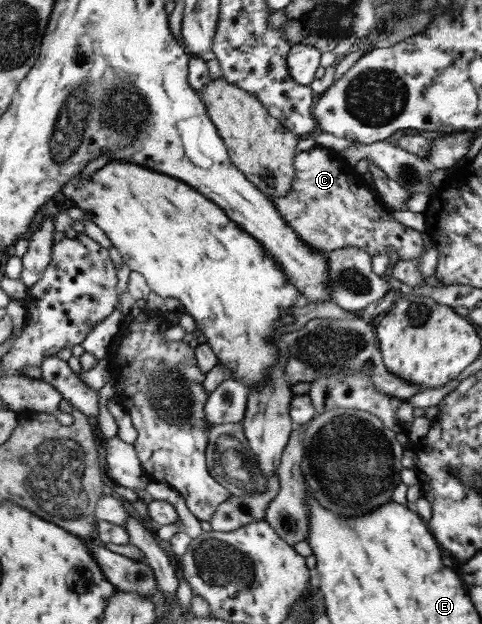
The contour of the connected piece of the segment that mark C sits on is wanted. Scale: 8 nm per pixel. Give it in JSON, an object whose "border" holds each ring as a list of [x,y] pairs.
{"border":[[[313,147],[296,159],[296,184],[287,197],[274,201],[285,219],[310,246],[327,255],[341,248],[363,248],[372,256],[387,253],[390,247],[399,258],[415,259],[424,253],[425,232],[398,223],[374,184],[367,185],[363,175],[334,148]]]}

